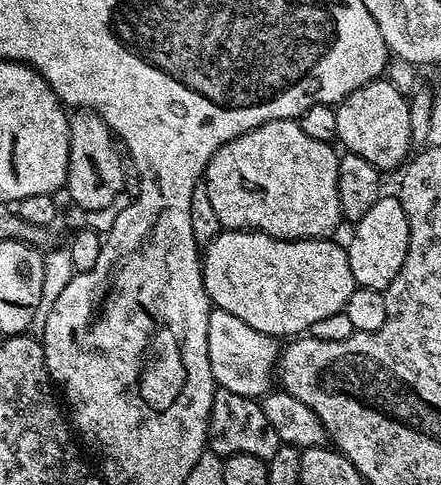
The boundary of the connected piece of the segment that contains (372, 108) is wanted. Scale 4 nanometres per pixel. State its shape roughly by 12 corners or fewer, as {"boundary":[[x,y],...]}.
{"boundary":[[388,79],[336,106],[337,141],[378,171],[414,148],[409,101]]}

